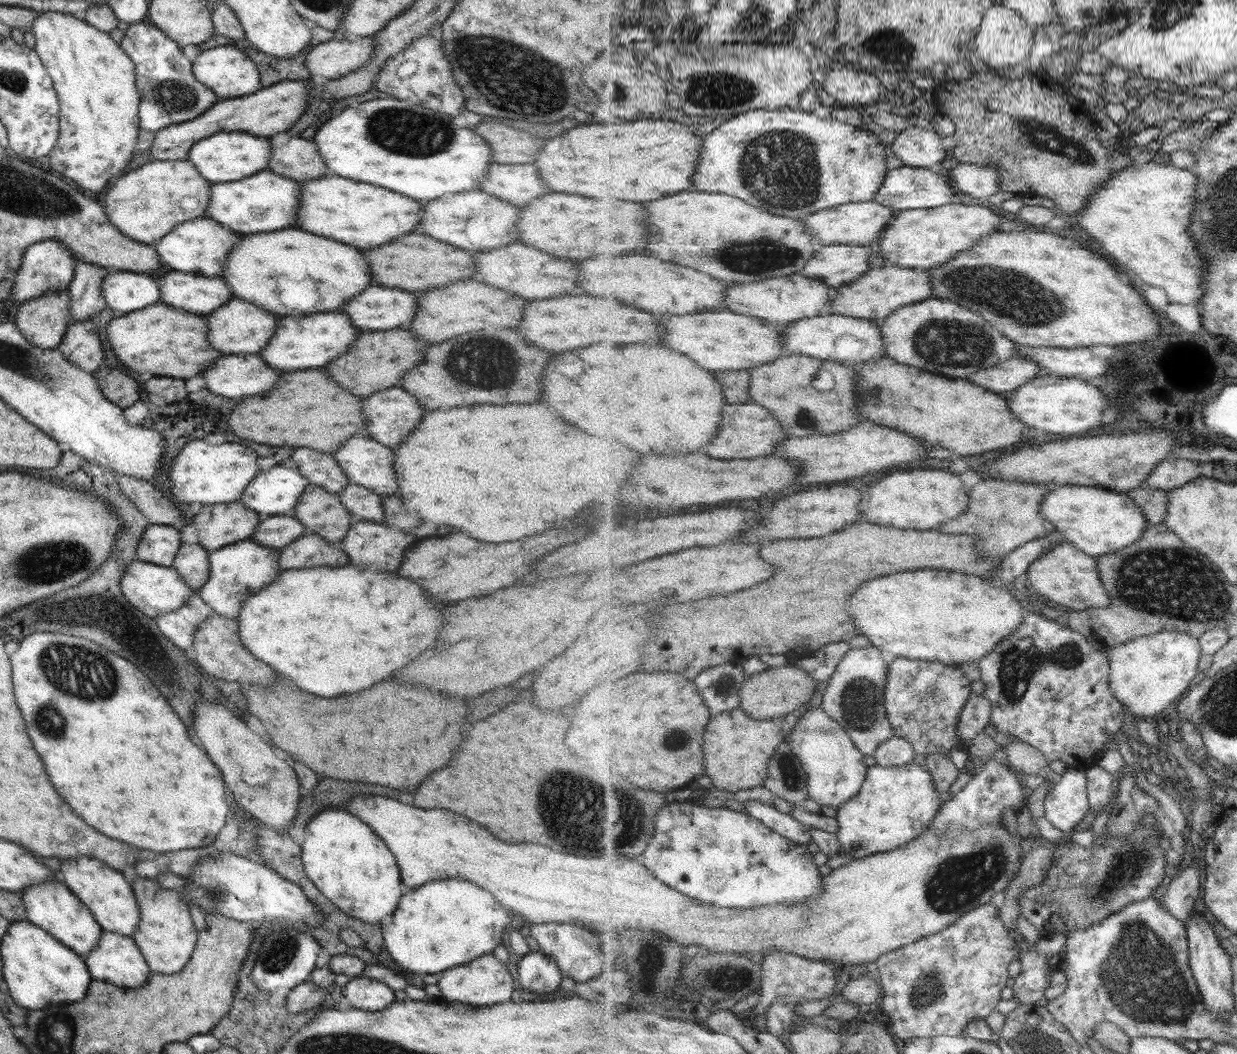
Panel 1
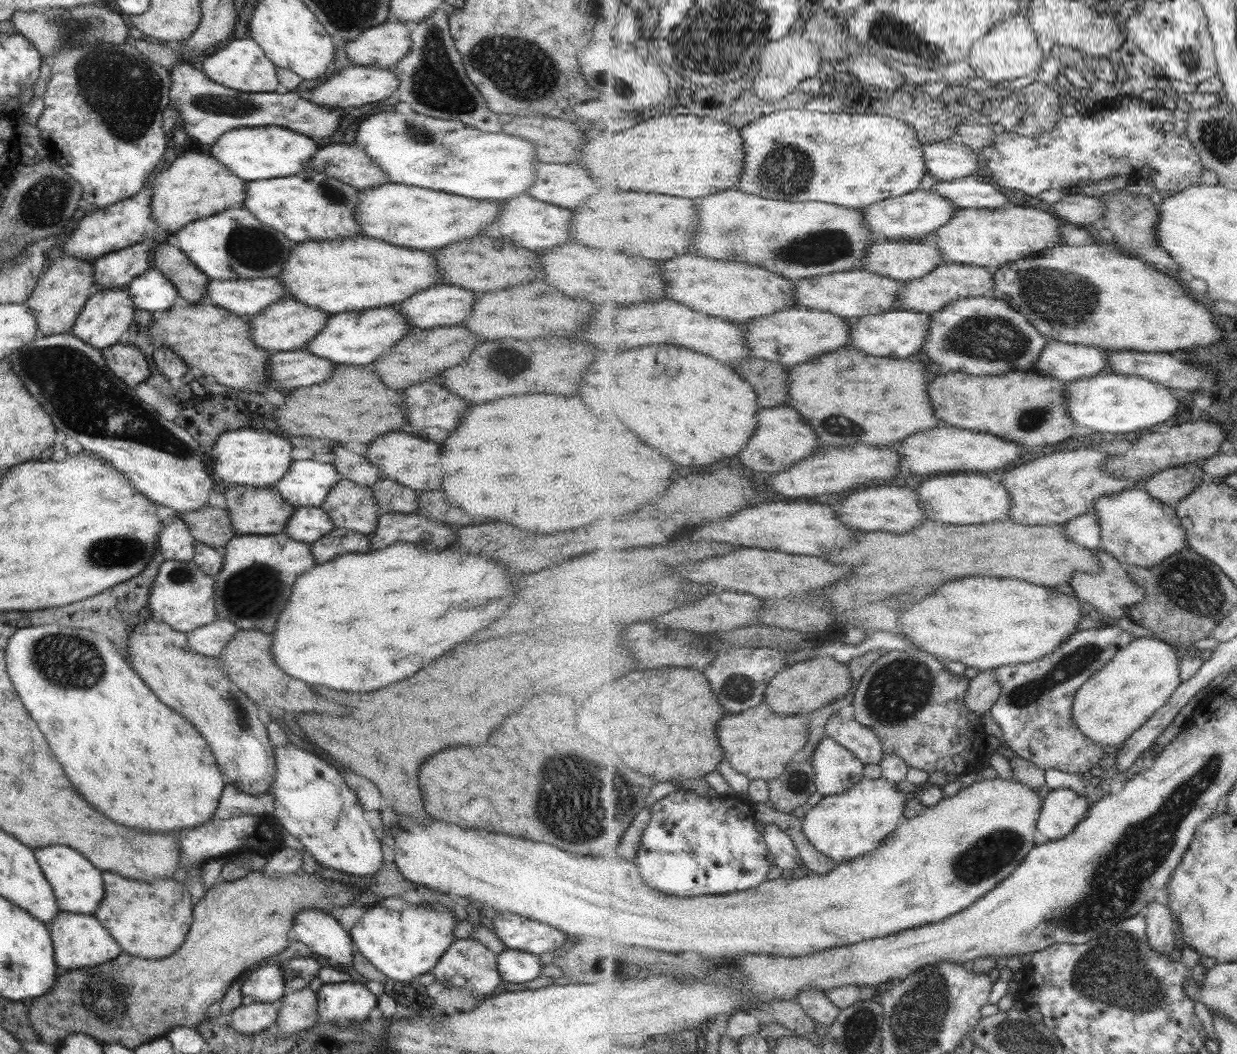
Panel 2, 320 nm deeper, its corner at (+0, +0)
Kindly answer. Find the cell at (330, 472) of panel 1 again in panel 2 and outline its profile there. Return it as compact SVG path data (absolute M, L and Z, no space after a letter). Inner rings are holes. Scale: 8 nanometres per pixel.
M343 447L332 448L331 452L336 456L332 465L343 479L349 479L367 487L382 479L381 469L371 465L364 456Z

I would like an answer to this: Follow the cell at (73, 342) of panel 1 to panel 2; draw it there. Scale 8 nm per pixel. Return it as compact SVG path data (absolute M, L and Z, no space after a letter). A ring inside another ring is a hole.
M102 288L88 297L76 317L71 332L75 338L90 344L93 348L101 350L119 341L119 337L126 332L133 322L136 306L130 299L125 288Z

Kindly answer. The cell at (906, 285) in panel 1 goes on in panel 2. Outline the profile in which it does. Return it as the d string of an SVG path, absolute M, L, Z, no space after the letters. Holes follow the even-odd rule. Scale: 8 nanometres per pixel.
M941 263L935 271L920 279L909 280L900 292L896 310L919 311L933 315L943 310L948 304L967 297L993 297L996 286L995 273L987 268L973 266L973 264Z

